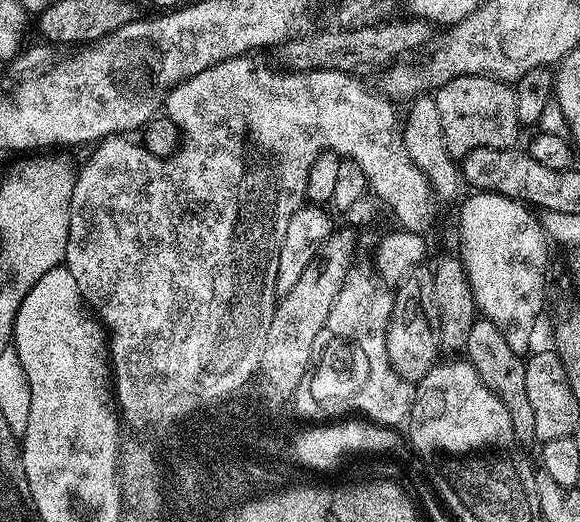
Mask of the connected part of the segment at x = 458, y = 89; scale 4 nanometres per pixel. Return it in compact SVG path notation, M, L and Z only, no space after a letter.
M461 74L439 86L433 99L440 114L446 149L451 155L461 156L481 146L515 145L514 137L520 133L516 100L513 89L500 79L484 74Z

